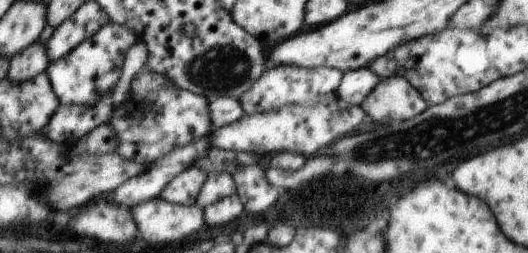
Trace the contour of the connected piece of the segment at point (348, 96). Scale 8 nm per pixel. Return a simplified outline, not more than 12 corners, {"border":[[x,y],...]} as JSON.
{"border":[[371,68],[342,73],[343,103],[359,106],[379,79]]}

